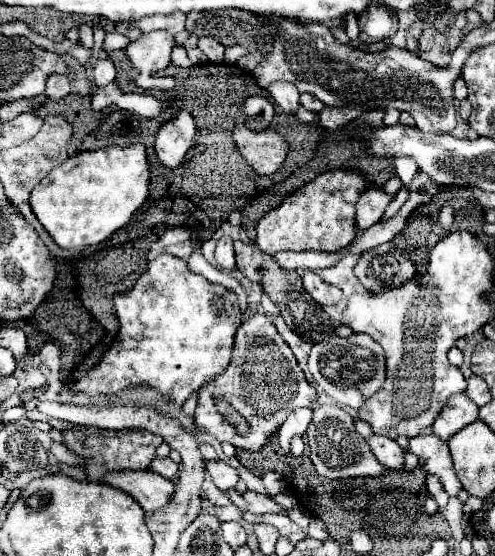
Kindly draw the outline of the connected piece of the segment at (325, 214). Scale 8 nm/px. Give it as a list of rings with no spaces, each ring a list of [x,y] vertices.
[[[332,170],[316,176],[296,192],[288,194],[280,206],[266,212],[256,228],[258,246],[266,254],[282,250],[306,252],[306,250],[330,250],[338,252],[354,240],[354,202],[366,188],[366,180],[356,172]]]

